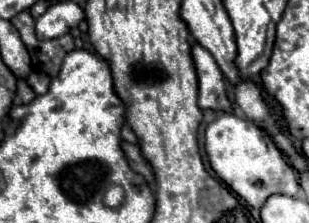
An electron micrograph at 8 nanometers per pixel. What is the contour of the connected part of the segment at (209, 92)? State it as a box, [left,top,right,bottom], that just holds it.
[191,44,233,112]

